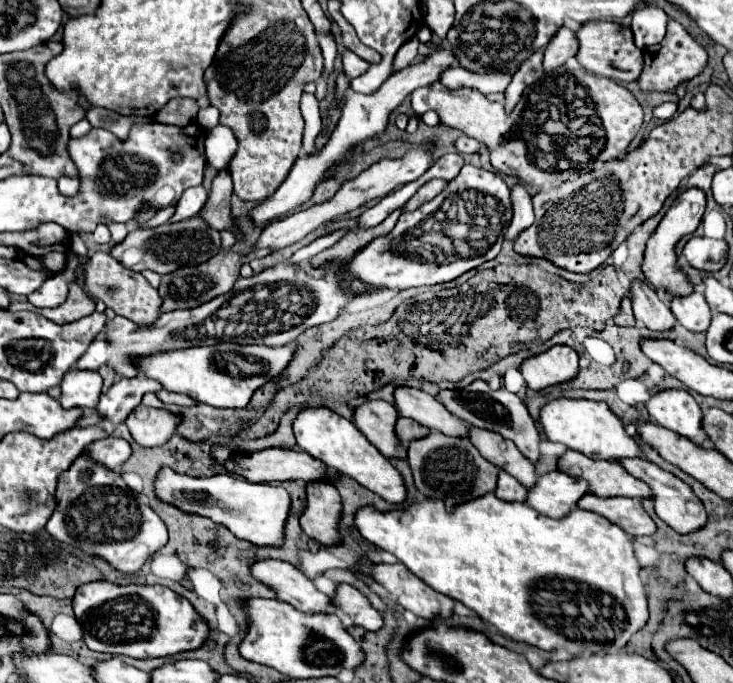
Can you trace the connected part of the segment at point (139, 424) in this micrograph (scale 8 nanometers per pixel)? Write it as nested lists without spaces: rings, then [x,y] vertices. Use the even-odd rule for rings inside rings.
[[[138,405],[132,415],[128,415],[126,425],[136,443],[142,447],[156,447],[166,443],[180,423],[178,415],[168,413],[166,409],[152,409],[146,405]]]

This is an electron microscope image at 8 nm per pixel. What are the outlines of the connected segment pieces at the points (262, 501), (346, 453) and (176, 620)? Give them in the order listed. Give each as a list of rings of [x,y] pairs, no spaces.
[[[164,467],[156,475],[154,491],[160,501],[178,507],[184,513],[208,517],[214,523],[228,527],[234,537],[254,543],[256,547],[282,547],[284,543],[284,525],[288,519],[290,495],[282,487],[274,487],[268,483],[250,483],[228,473],[212,477],[190,477]]]
[[[326,407],[318,409],[304,409],[294,421],[294,435],[298,445],[310,453],[314,459],[324,461],[328,467],[340,471],[342,475],[358,481],[366,489],[378,493],[382,499],[386,499],[392,505],[402,505],[406,501],[406,483],[404,477],[398,473],[398,469],[390,463],[388,457],[384,457],[348,419],[336,415],[334,411]]]
[[[94,581],[78,587],[74,613],[84,631],[84,643],[92,651],[126,655],[132,659],[166,657],[194,651],[208,639],[208,623],[188,599],[162,585],[116,585]]]

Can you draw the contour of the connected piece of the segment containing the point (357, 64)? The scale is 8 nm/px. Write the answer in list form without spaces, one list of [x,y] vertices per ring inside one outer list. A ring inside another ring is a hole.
[[[344,49],[344,53],[342,53],[342,63],[344,63],[344,73],[346,73],[350,79],[362,75],[362,73],[370,67],[370,63],[358,59],[358,57],[356,57],[352,51],[348,51],[348,49]]]

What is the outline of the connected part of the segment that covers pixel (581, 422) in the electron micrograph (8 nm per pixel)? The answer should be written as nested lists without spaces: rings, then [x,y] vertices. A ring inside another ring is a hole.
[[[558,399],[542,407],[540,423],[550,441],[562,443],[574,451],[588,455],[590,459],[622,459],[622,457],[644,457],[642,447],[632,435],[626,433],[624,423],[604,401],[586,399]]]

